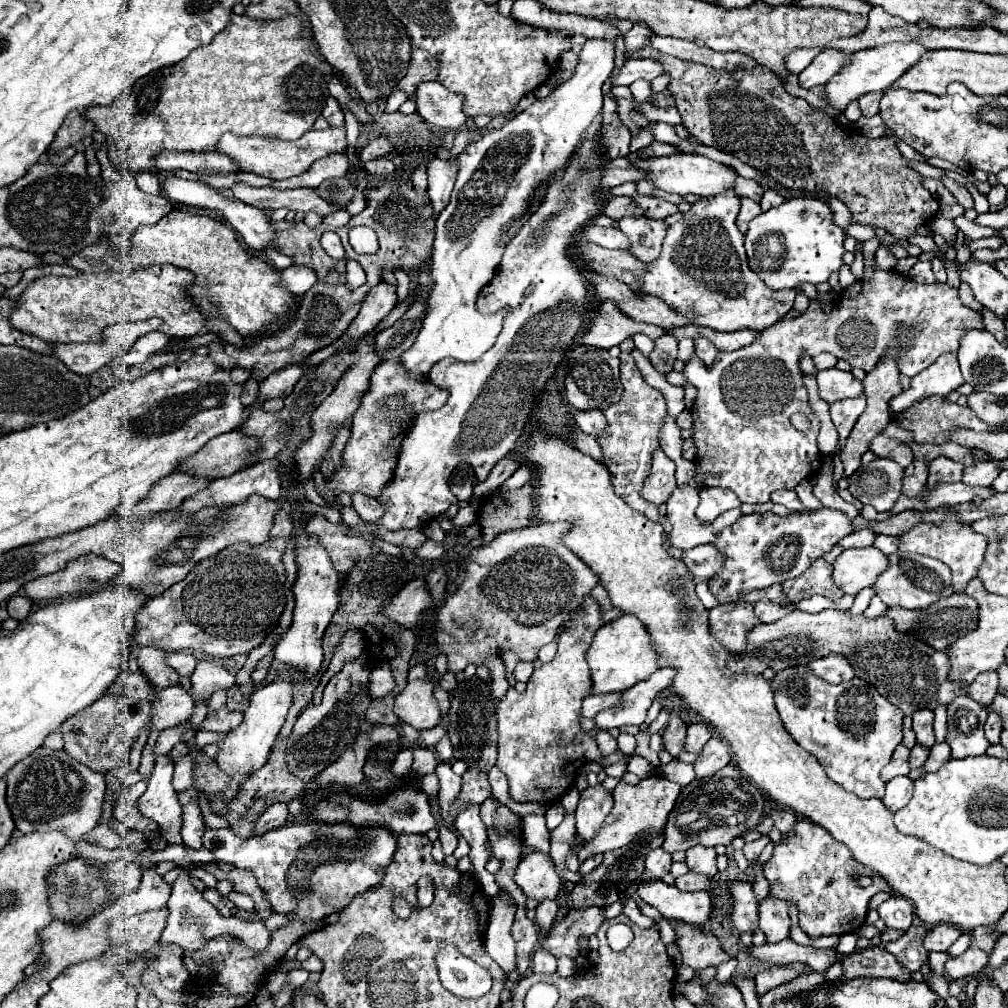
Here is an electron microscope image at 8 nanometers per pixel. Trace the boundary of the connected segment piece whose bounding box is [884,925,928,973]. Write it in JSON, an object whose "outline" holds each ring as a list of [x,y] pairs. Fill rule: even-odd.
{"outline":[[[910,927],[898,941],[890,941],[884,947],[894,953],[894,957],[908,969],[908,971],[920,971],[920,967],[928,961],[928,951],[922,947],[922,939],[926,935],[926,927]]]}

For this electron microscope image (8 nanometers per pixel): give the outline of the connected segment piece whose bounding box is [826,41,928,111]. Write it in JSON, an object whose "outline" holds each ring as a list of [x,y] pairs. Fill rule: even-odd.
{"outline":[[[910,41],[910,43],[888,43],[882,47],[872,47],[866,51],[856,51],[856,55],[852,55],[850,63],[838,73],[834,75],[828,83],[826,83],[826,97],[828,103],[840,111],[846,109],[846,105],[852,99],[858,99],[864,93],[872,93],[872,91],[888,91],[904,73],[906,69],[910,69],[914,63],[918,63],[918,59],[926,53],[928,49],[922,47],[918,41]]]}

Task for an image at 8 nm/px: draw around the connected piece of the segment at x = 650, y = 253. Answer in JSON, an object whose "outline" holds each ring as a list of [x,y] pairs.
{"outline":[[[624,217],[616,221],[616,227],[630,237],[632,241],[630,253],[634,257],[642,259],[644,263],[652,263],[654,259],[658,259],[662,251],[662,239],[668,229],[664,221],[654,221],[648,217],[640,217],[640,219]]]}

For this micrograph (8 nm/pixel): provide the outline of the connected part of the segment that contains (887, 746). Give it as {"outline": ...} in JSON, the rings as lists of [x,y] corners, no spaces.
{"outline":[[[802,665],[776,673],[772,685],[786,731],[820,761],[828,777],[862,799],[882,799],[886,783],[880,773],[902,741],[902,711],[862,679],[830,685]]]}

